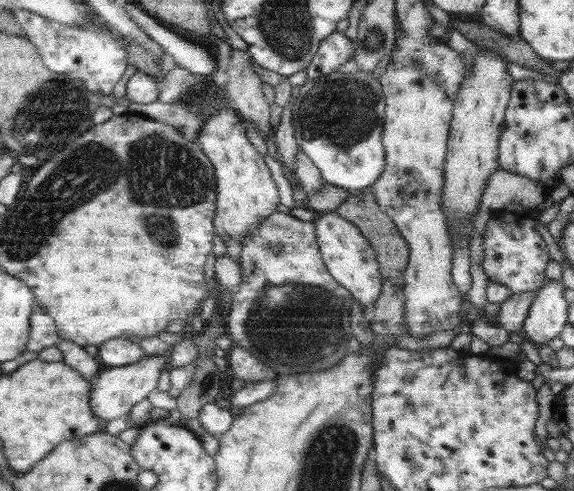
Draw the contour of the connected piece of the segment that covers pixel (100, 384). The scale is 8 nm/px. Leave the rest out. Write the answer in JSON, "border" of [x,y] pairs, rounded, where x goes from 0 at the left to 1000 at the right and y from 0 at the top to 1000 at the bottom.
{"border":[[[256,721],[244,737],[232,743],[181,747],[171,766],[159,774],[157,823],[160,823],[162,841],[181,862],[225,847],[226,837],[239,833],[240,825],[258,811],[258,802],[265,794],[272,794],[284,754],[298,749],[294,723],[265,725]]]}

